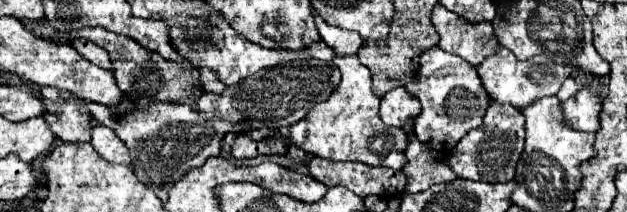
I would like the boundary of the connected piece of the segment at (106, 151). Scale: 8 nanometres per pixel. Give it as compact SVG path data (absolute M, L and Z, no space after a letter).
M94 126L92 128L92 146L108 162L130 164L130 154L128 154L126 144L122 144L122 140L116 138L112 128Z

